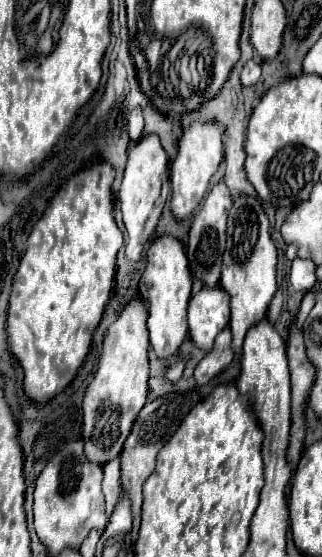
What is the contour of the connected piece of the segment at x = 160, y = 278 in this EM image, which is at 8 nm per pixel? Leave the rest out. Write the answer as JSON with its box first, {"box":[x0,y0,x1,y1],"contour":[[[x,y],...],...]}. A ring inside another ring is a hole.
{"box":[140,236,192,358],"contour":[[[170,236],[156,238],[148,248],[148,264],[140,278],[140,298],[148,304],[150,344],[158,354],[158,358],[176,356],[188,334],[186,310],[188,310],[190,292],[192,292],[192,274],[184,246],[180,244],[180,240]]]}

